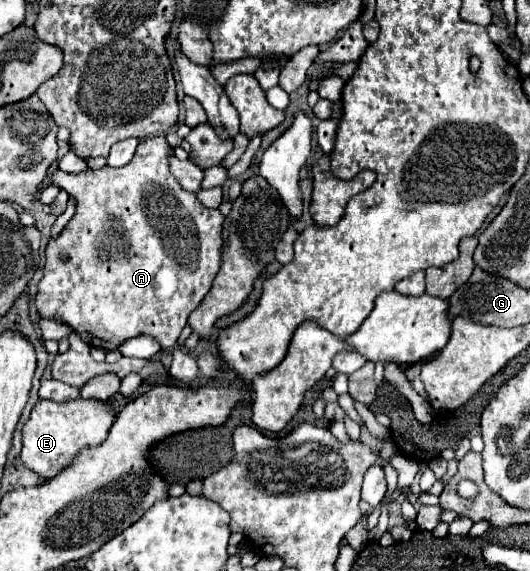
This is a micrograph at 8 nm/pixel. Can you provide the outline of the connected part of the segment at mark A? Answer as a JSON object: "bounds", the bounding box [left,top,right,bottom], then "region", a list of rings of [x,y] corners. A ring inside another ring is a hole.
{"bounds":[35,136,223,350],"region":[[[165,136],[139,142],[133,160],[123,168],[85,168],[79,174],[55,170],[45,184],[65,190],[75,202],[75,218],[65,226],[59,238],[47,244],[47,262],[35,294],[35,306],[43,318],[55,318],[69,324],[89,346],[115,350],[125,340],[147,334],[165,350],[177,344],[189,314],[201,304],[211,290],[213,278],[221,268],[221,230],[223,214],[205,208],[195,192],[187,192],[169,170],[169,152]],[[67,252],[69,260],[61,262],[59,254]]]}

